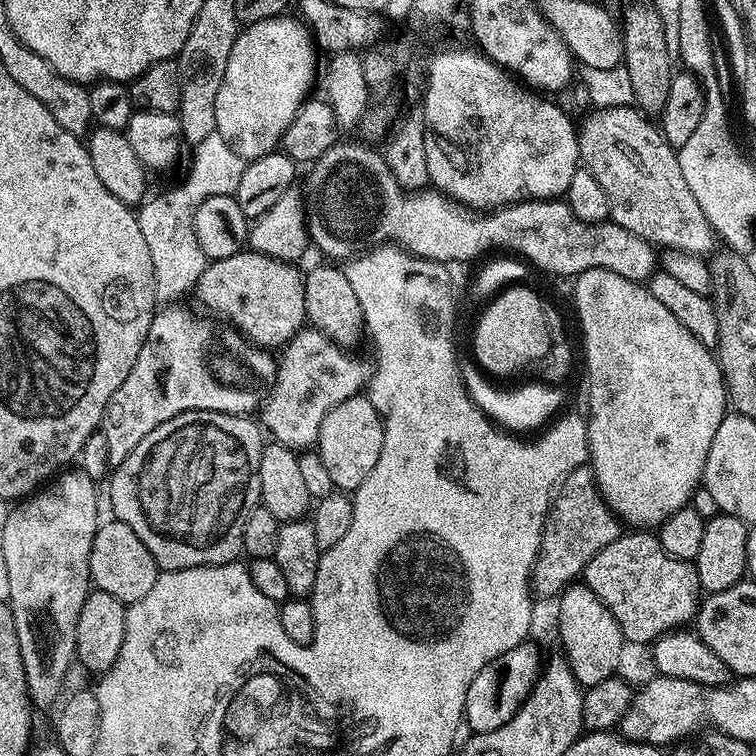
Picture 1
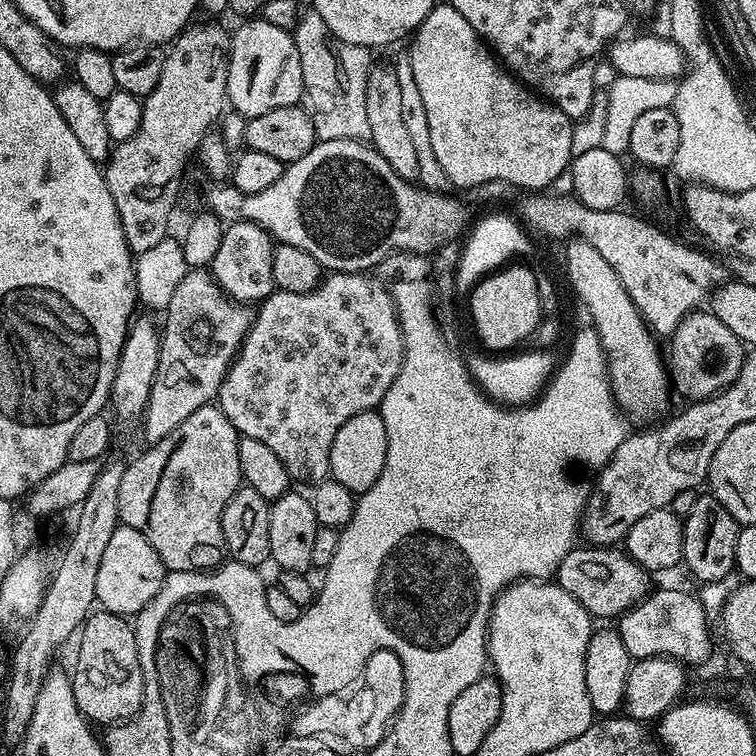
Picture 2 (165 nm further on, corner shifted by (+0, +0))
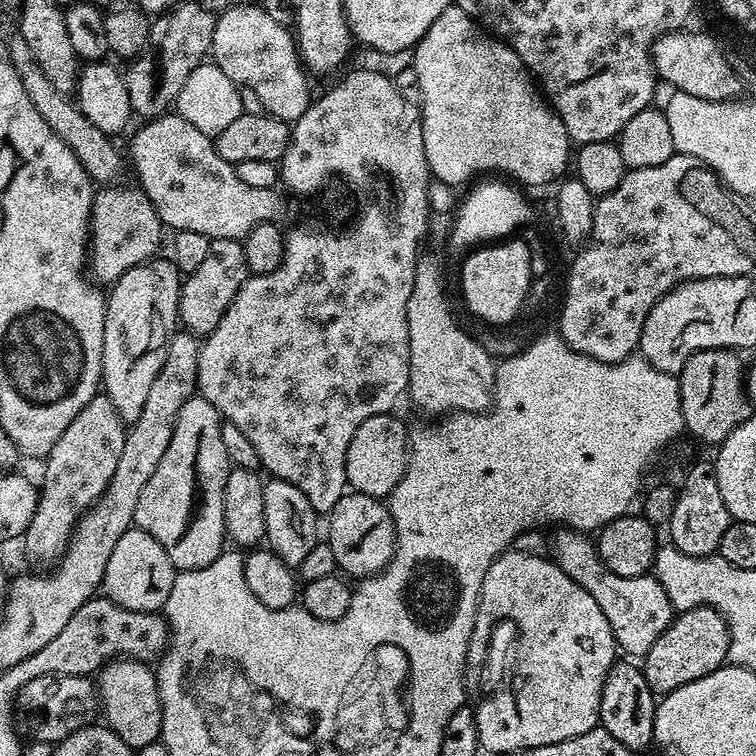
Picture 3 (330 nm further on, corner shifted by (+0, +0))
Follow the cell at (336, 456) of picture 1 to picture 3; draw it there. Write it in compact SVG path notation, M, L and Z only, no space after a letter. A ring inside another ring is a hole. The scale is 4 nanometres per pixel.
M378 414L374 418L366 418L354 438L350 438L350 450L346 450L346 478L348 488L354 492L361 492L367 496L387 498L391 496L394 486L404 477L404 471L408 465L408 454L410 451L410 432L396 414Z

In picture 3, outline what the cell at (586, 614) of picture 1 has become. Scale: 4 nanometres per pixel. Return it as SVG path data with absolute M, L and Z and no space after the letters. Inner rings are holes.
M628 658L617 659L606 674L606 682L602 686L599 727L604 728L606 734L610 734L610 738L618 738L622 746L638 754L643 753L643 748L653 747L656 738L654 718L657 703L657 693L650 690L643 667Z

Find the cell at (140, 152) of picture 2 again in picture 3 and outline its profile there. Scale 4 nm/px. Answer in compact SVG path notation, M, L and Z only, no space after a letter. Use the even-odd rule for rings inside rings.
M120 183L101 187L92 197L90 276L104 286L115 284L126 270L134 270L134 266L153 259L159 253L156 251L160 248L160 235L166 232L144 189L140 186L127 188Z

